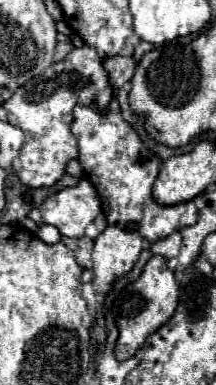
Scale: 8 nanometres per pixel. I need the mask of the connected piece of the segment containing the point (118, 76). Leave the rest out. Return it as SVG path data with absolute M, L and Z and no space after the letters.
M121 55L105 59L103 65L105 65L105 69L111 75L113 89L119 89L125 81L131 81L131 77L135 73L135 67L137 67L137 63L135 63L133 57L121 57Z

